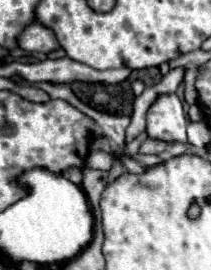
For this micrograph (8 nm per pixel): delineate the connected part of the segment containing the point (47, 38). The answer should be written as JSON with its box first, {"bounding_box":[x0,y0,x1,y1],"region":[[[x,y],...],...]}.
{"bounding_box":[19,22,59,54],"region":[[[33,22],[25,28],[25,32],[19,38],[19,46],[29,52],[43,52],[49,54],[59,48],[59,42],[55,38],[55,32],[41,22]]]}

